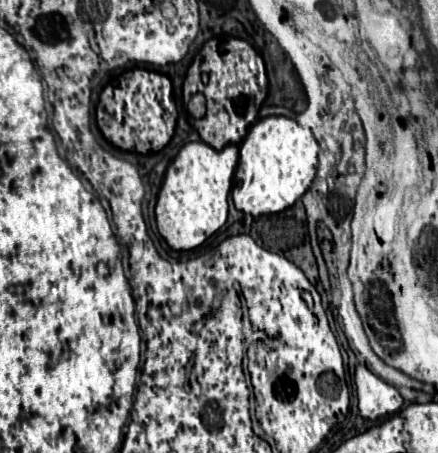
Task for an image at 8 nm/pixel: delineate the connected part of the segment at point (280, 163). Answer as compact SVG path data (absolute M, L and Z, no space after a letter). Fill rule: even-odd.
M286 116L258 120L240 144L240 164L234 174L232 200L246 214L276 214L290 208L312 184L318 166L318 144L310 130Z

